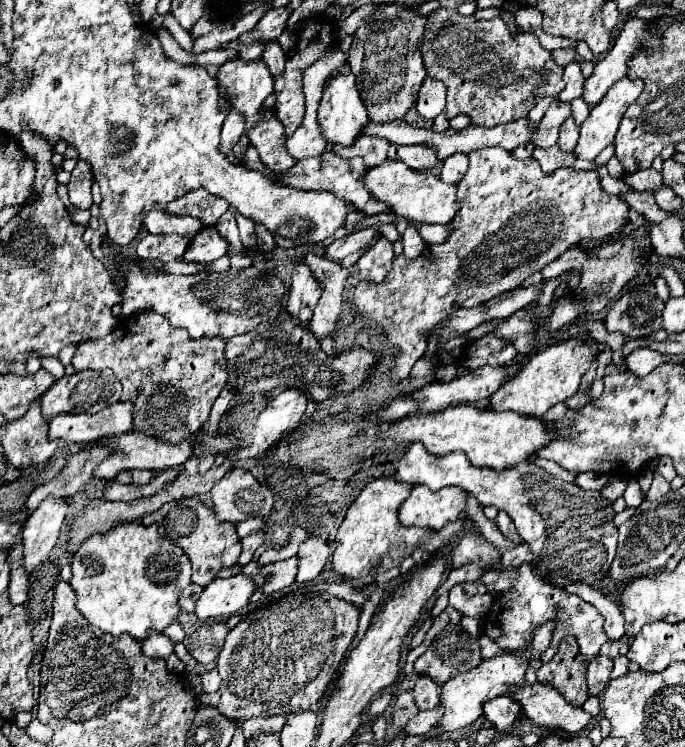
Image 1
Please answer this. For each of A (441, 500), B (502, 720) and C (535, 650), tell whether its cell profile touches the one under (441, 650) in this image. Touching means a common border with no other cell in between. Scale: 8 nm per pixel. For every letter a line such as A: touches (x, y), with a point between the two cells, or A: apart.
A: apart
B: apart
C: touches (464, 673)

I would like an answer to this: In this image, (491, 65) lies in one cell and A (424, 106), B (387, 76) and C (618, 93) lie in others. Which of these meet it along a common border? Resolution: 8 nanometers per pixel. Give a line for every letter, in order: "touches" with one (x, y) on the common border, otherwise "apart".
A: touches (445, 87)
B: touches (421, 48)
C: apart

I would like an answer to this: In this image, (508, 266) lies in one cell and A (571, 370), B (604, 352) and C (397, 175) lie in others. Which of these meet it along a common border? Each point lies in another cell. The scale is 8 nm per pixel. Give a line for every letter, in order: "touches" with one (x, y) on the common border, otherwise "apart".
A: apart
B: apart
C: touches (460, 203)

